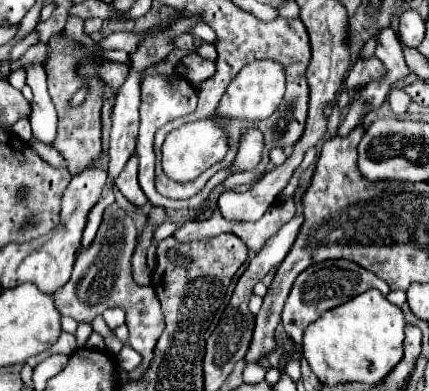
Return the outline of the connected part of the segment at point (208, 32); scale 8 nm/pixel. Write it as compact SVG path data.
M200 22L195 25L191 30L189 30L189 34L191 34L196 39L204 40L207 43L215 43L215 33L204 22Z

